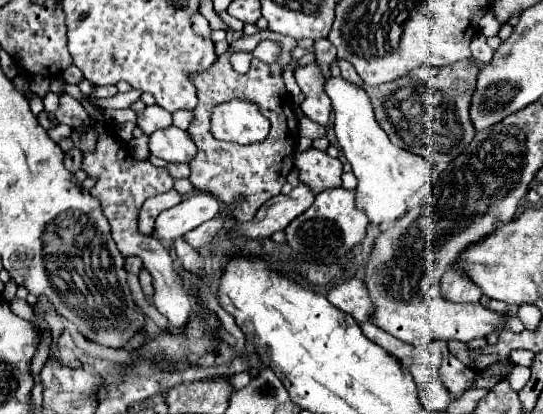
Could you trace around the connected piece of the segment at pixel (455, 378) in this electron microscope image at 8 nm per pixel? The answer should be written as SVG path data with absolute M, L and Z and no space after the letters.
M443 348L443 360L441 360L441 368L439 368L439 378L441 378L441 382L445 384L445 388L453 396L459 396L473 382L475 370L471 370L469 366L465 366L447 348Z

